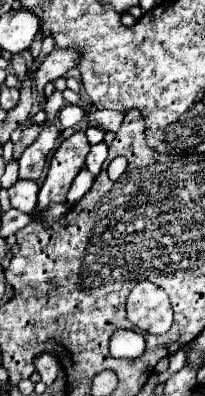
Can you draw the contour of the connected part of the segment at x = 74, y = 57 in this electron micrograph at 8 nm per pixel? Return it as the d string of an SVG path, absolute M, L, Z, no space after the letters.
M73 47L69 49L53 49L47 59L41 63L41 67L35 73L35 83L37 83L37 93L41 97L41 109L45 109L45 85L49 81L55 81L63 77L69 69L77 67L81 61L81 53Z

